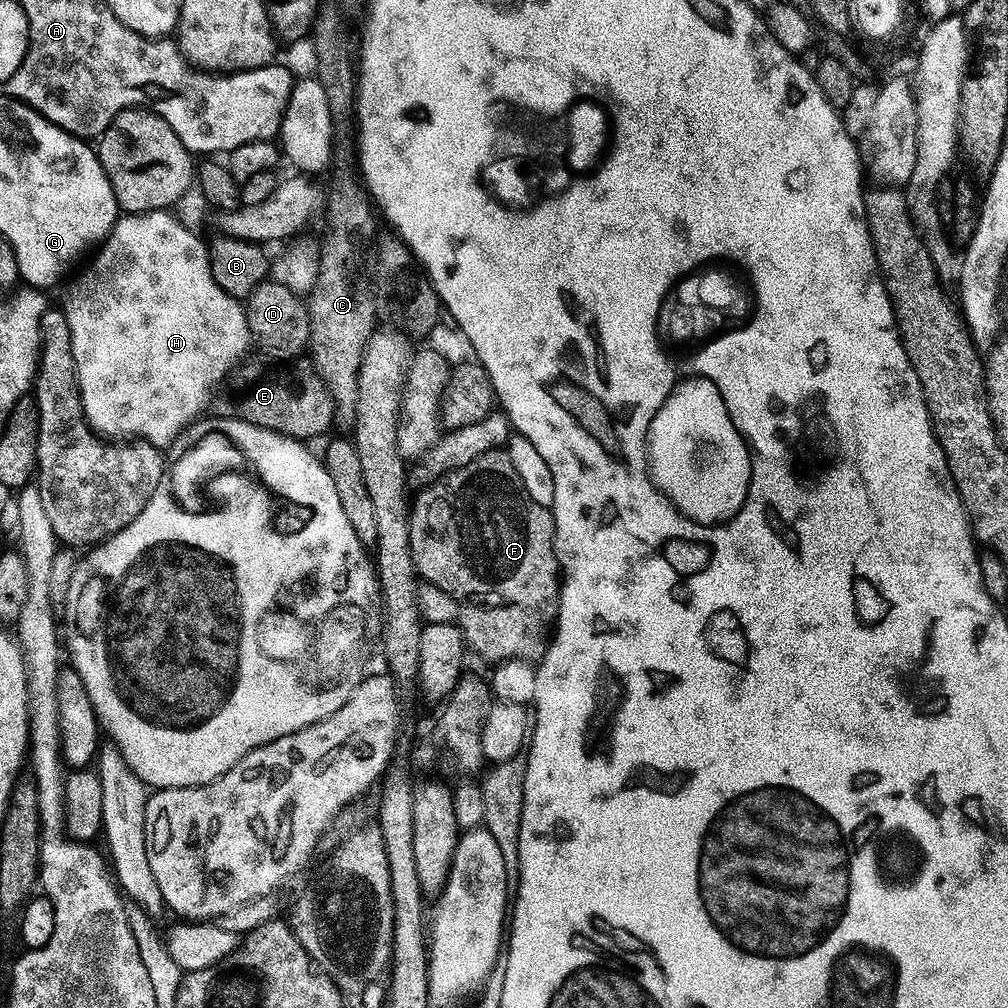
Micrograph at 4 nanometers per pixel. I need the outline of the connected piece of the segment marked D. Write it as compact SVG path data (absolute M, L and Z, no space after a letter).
M268 278L257 285L246 300L248 335L251 343L261 348L265 357L295 360L305 355L310 334L307 303L297 293Z

